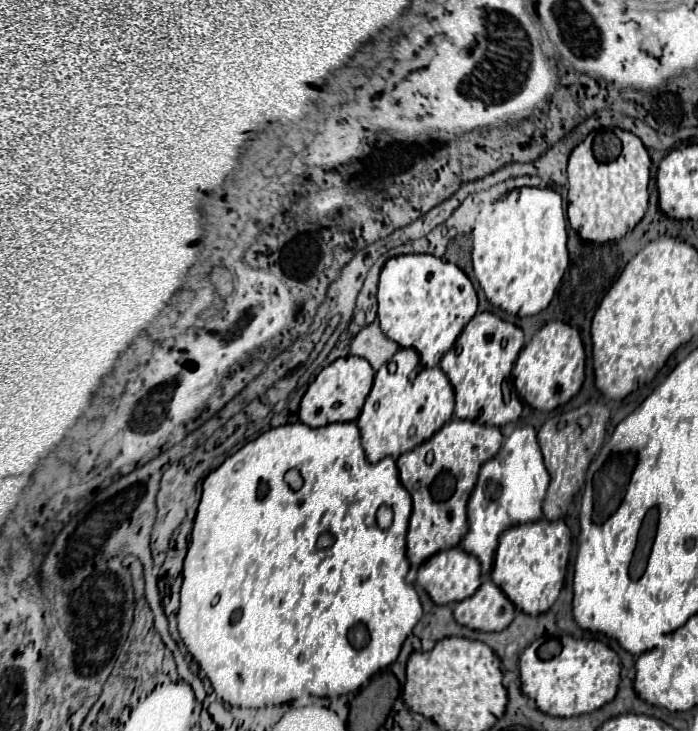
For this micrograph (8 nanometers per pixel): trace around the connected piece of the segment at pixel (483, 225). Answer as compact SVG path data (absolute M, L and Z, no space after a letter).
M521 187L509 191L499 201L481 209L473 229L473 269L475 277L485 291L487 299L511 315L535 315L543 311L553 295L557 285L563 279L563 273L569 265L567 251L567 227L563 215L563 199L551 187Z

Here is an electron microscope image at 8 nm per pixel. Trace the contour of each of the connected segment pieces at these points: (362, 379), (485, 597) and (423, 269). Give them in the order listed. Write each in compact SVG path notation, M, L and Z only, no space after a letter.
M347 355L347 357L333 361L315 377L315 381L309 385L307 393L303 395L301 407L299 407L301 421L309 427L323 427L329 423L355 421L373 387L373 377L375 377L375 371L369 365L369 361L363 357Z
M491 579L483 581L471 597L459 601L455 607L457 623L477 631L503 631L513 617L515 605Z
M399 255L385 263L381 271L379 283L379 323L389 339L393 339L399 347L411 347L421 353L421 363L425 367L435 367L443 359L443 355L453 347L463 327L477 313L477 291L469 277L455 265L445 259L437 259L433 255Z

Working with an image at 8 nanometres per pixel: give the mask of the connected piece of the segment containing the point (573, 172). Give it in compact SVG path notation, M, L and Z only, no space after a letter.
M619 131L621 153L617 159L601 163L593 153L593 135L581 141L569 157L569 207L571 227L585 241L615 241L625 237L643 219L649 201L651 159L641 139L629 131Z

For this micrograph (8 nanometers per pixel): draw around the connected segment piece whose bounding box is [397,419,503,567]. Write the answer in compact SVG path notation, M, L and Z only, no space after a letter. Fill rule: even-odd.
M453 419L443 425L429 441L397 459L401 483L413 497L413 513L407 533L407 559L413 567L419 567L441 549L459 545L467 533L467 501L475 487L479 469L485 461L497 455L501 443L503 435L497 427ZM427 451L435 453L435 461L431 465L425 463Z

